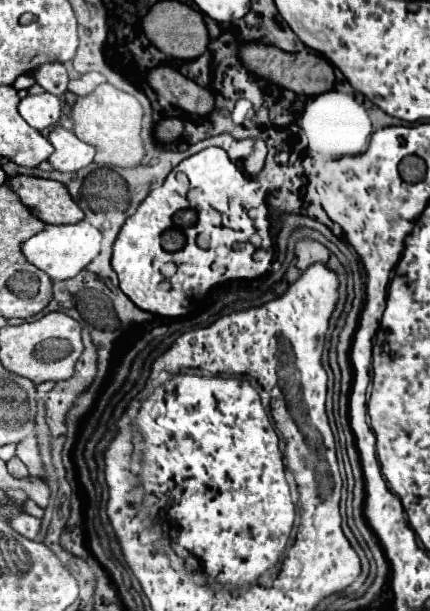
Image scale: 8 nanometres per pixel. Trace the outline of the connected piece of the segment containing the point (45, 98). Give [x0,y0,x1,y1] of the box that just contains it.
[18,94,64,130]

